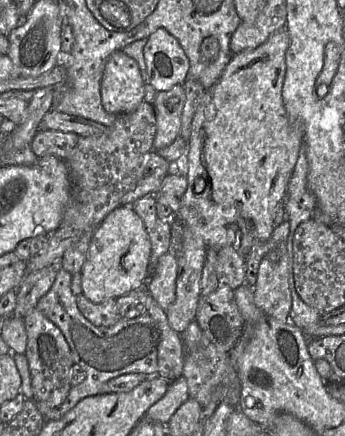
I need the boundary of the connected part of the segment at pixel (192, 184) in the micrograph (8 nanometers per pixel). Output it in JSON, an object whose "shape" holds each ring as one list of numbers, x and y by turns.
{"shape":[[284,27,273,33,258,47,232,55,218,80,205,90,205,94,192,120,191,136,187,143,187,151,184,158,180,163,171,163,173,170,182,173,184,176,186,175,187,178,187,189,181,198,177,219,182,222,184,227,191,229,194,235,199,235,207,248,221,250,226,246,232,245,235,242,236,232,242,229,252,231,252,235,258,241,268,241,277,226,274,221,275,208,279,204,283,204,285,200,288,182,302,149,304,137,303,128,299,124,294,124,290,121,282,98,282,87,286,74,285,56,289,43,290,36]]}

